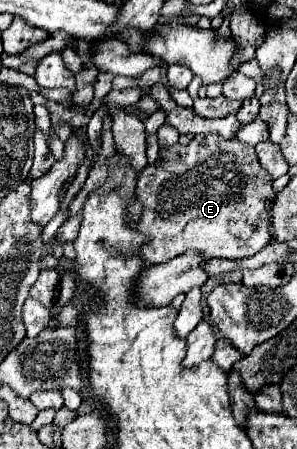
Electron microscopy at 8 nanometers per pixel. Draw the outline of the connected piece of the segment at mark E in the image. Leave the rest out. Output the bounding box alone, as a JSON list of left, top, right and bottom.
[136,133,274,265]

